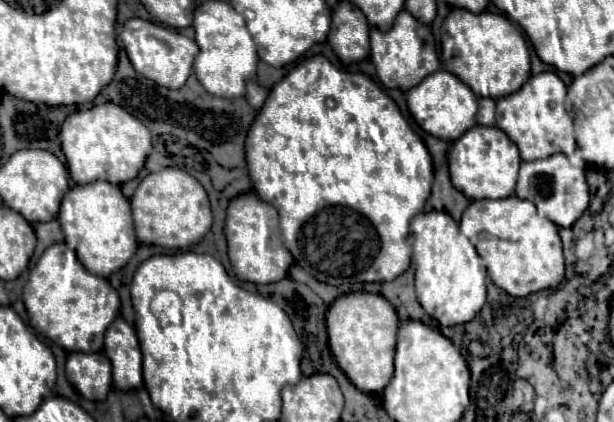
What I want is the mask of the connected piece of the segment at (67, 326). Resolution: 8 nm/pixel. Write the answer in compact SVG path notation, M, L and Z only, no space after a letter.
M66 243L50 245L42 253L36 267L30 271L22 299L30 325L66 351L102 351L104 333L120 311L120 297L112 285L104 277L86 271L74 249Z

